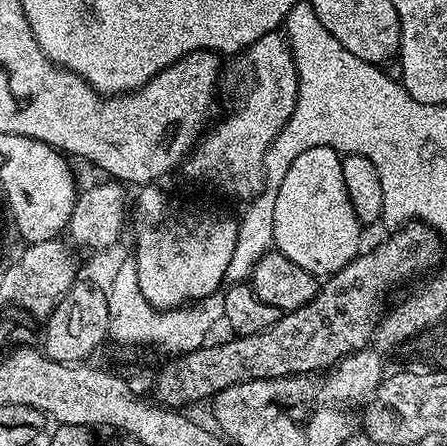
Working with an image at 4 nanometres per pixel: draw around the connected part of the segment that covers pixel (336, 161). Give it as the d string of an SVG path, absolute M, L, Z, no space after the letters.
M320 145L311 147L311 151L303 151L291 167L287 167L287 175L283 175L283 183L277 188L275 207L275 235L273 243L276 252L287 255L291 263L299 263L303 271L312 273L318 279L324 279L331 273L337 273L347 263L362 252L361 229L363 222L355 215L351 207L351 199L347 195L347 183L343 183L342 154L336 153L331 147Z

